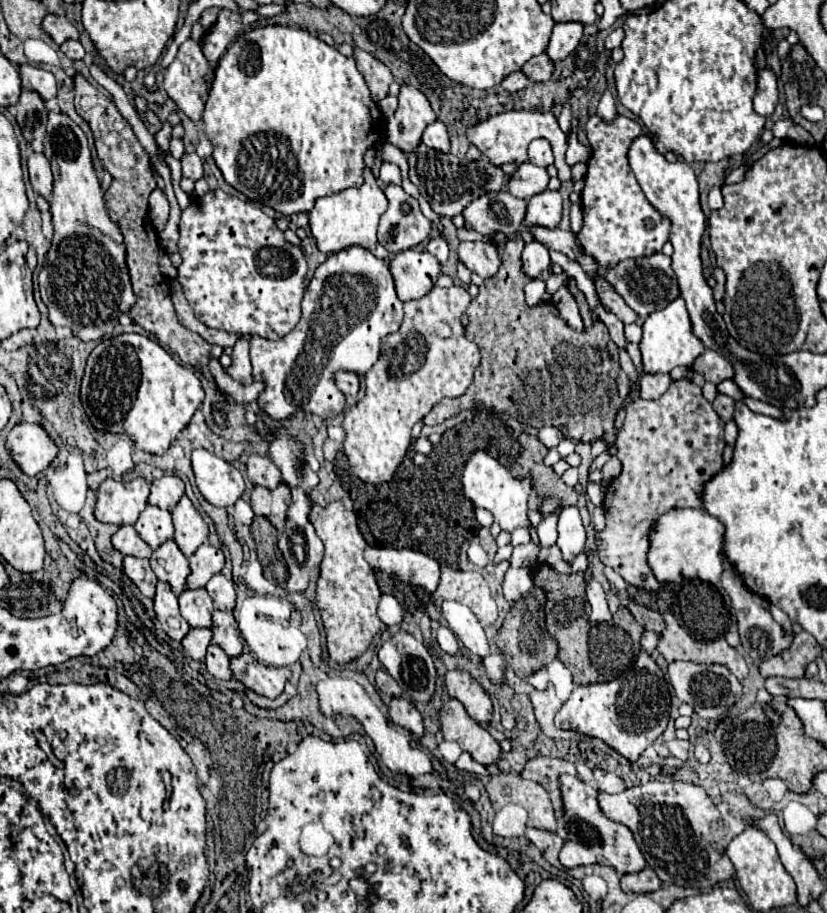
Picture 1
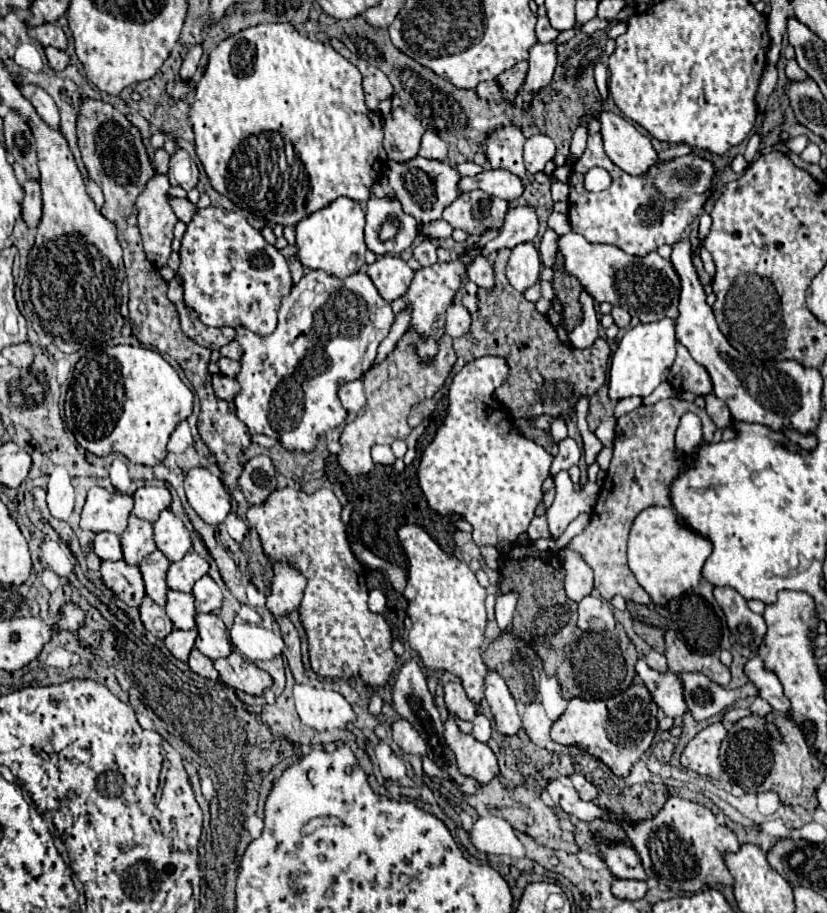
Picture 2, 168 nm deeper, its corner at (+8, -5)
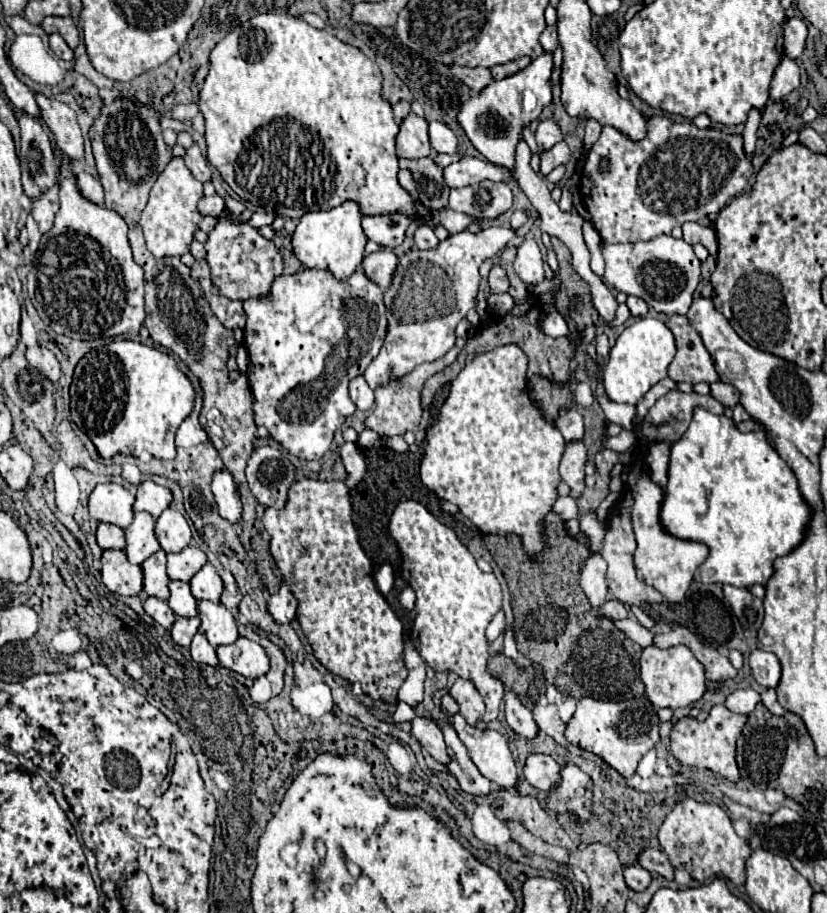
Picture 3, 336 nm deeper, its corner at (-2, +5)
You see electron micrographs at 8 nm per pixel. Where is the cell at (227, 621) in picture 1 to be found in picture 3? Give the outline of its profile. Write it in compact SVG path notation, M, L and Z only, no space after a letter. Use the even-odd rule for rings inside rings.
M200 600L198 618L202 620L198 632L204 634L214 648L220 644L232 644L238 638L236 620L220 602L214 604L208 600Z

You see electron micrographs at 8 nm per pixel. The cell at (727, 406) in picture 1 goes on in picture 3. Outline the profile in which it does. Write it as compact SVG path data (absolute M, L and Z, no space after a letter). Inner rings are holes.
M722 380L710 384L710 394L712 394L718 402L722 402L724 406L728 406L728 408L734 408L734 406L738 404L738 400L740 400L740 392L738 392L732 384L726 384L726 382L722 382Z

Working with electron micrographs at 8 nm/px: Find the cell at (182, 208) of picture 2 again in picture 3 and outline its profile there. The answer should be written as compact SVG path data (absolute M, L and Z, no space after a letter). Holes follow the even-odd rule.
M218 194L202 198L200 204L198 204L198 210L200 210L204 216L220 216L222 208L224 208L224 200L222 200Z

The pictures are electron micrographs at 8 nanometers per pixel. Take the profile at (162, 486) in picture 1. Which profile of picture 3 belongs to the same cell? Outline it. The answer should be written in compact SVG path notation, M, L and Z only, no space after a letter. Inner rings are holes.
M146 480L146 482L140 482L136 488L134 510L144 510L154 518L158 518L168 508L170 502L172 502L172 492L168 488L158 486L152 480Z

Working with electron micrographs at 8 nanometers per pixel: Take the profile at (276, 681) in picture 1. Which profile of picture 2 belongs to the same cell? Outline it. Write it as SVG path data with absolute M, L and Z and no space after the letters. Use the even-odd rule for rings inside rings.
M232 652L226 658L218 658L214 662L214 668L220 674L220 680L236 690L242 690L252 696L262 696L266 688L272 686L272 676L260 668L256 668L252 662L244 660L240 654Z

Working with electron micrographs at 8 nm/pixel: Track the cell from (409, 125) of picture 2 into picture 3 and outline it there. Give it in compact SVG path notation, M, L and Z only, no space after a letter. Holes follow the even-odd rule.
M410 112L400 124L400 132L396 134L396 154L398 158L418 160L432 154L428 142L428 122L414 112Z

